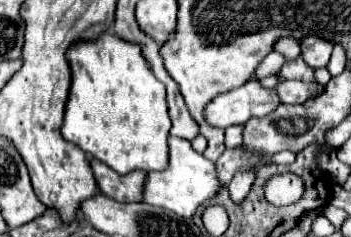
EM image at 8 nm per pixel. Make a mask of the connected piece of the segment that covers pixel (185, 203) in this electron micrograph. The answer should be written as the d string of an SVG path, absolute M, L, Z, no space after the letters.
M169 136L169 164L163 172L149 172L147 184L143 188L143 200L147 204L173 210L175 214L183 218L191 218L199 204L203 204L207 198L215 196L219 190L219 180L215 172L215 164L207 160L205 156L197 154L191 148L191 142L183 138Z

